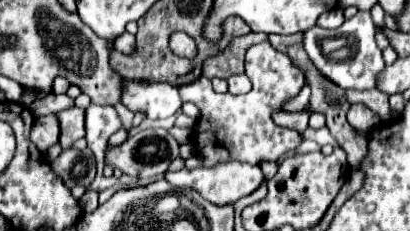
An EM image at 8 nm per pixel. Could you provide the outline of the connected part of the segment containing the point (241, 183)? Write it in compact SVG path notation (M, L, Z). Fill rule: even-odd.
M227 161L215 167L203 167L203 169L181 169L181 171L167 171L165 179L175 185L175 187L191 187L195 191L199 191L207 201L215 203L215 205L227 205L227 203L235 203L237 199L253 193L255 189L261 187L261 183L265 181L265 175L261 171L259 165L249 165L249 163L241 163L241 161Z

